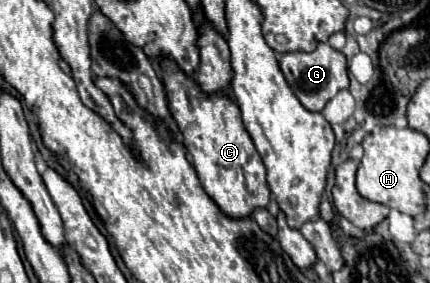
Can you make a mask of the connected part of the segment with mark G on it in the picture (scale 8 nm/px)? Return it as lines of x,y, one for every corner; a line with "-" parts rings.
319,42
319,46
313,52
287,52
279,60
281,70
299,98
299,102
311,110
311,112
321,112
325,104
343,88
349,88
349,78
347,78
347,58
339,52
333,50
327,42

